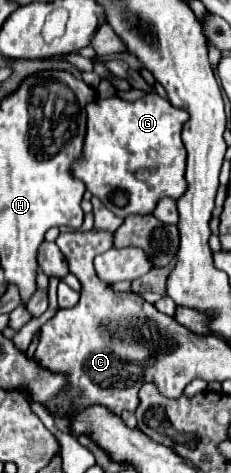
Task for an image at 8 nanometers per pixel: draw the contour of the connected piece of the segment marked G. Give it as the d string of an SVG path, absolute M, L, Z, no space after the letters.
M147 93L137 101L125 101L121 97L95 99L87 105L87 133L81 157L73 165L73 177L85 183L87 191L97 197L117 217L147 215L155 209L163 197L181 197L185 193L185 147L181 141L181 127L189 119L187 111L173 107L157 93Z

